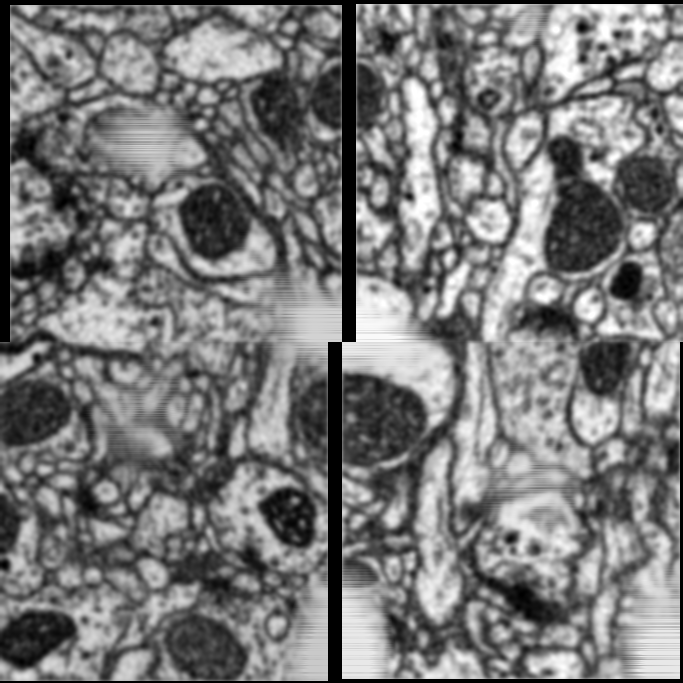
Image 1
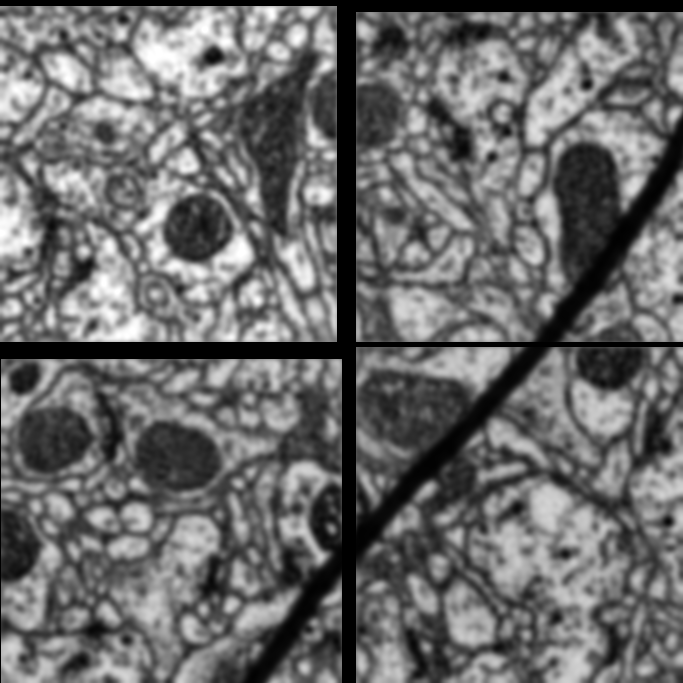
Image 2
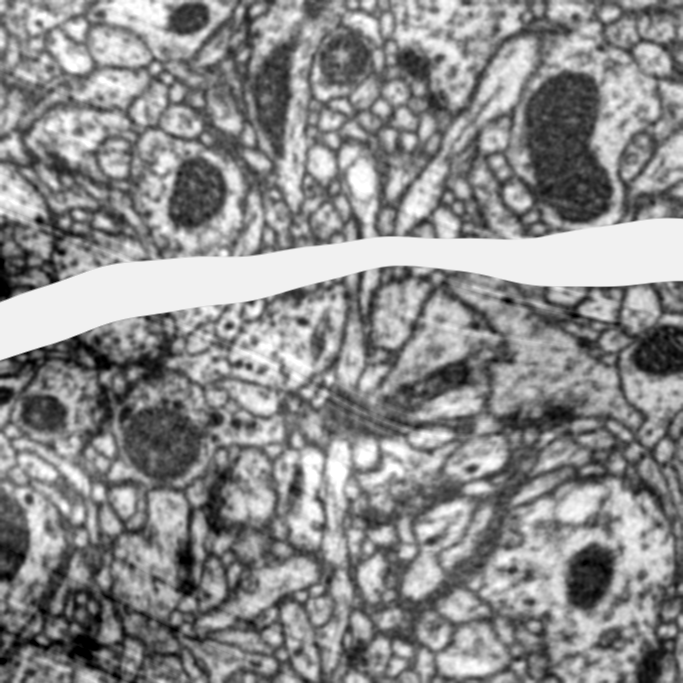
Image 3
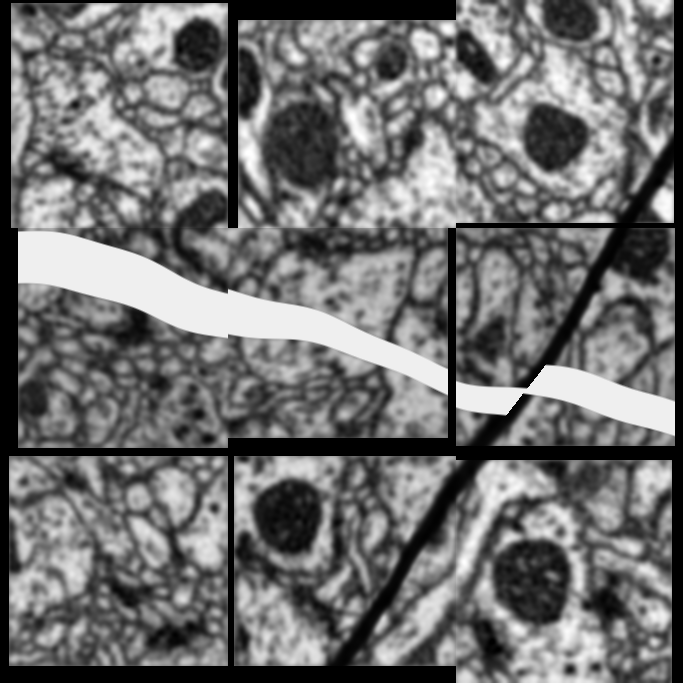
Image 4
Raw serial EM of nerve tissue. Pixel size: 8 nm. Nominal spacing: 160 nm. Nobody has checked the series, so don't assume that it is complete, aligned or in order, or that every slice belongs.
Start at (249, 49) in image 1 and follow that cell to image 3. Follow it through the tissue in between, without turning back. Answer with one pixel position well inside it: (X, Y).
(175, 3)

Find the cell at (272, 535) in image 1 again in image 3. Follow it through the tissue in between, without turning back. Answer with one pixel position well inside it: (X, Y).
(295, 477)

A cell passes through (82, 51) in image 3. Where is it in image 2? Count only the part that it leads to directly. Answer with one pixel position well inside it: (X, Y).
(62, 67)

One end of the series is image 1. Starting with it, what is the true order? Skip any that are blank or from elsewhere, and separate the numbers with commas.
1, 2, 3, 4

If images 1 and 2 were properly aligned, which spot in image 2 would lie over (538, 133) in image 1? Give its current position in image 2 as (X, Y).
(553, 152)

